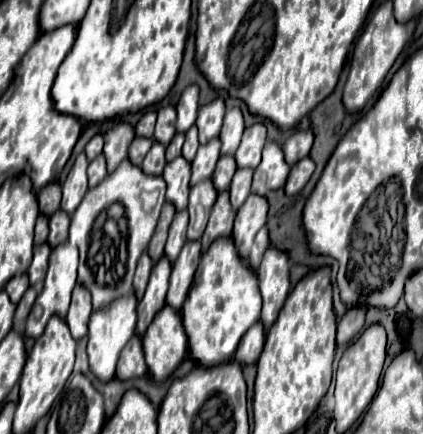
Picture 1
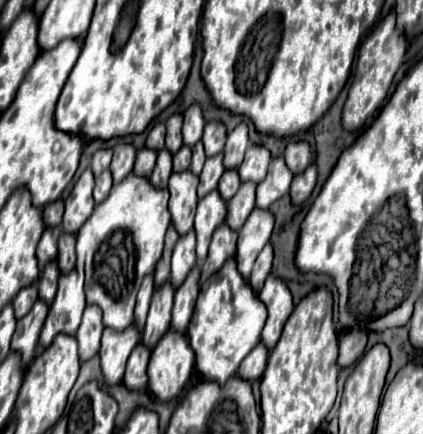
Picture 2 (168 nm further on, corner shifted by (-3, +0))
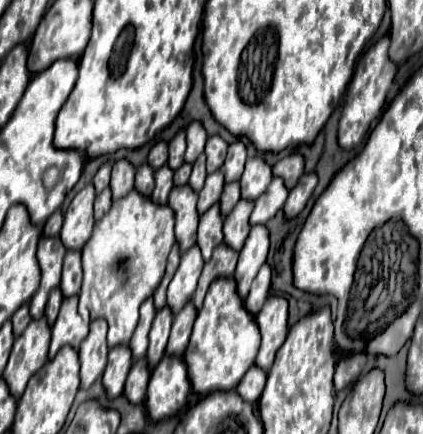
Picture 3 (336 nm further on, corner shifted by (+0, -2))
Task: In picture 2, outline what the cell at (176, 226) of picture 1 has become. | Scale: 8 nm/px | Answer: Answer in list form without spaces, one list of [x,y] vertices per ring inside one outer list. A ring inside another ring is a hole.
[[[190,230],[186,236],[178,238],[174,252],[172,252],[172,276],[170,276],[170,282],[174,288],[178,288],[182,284],[182,280],[186,278],[190,268],[196,264],[194,248],[196,248],[194,230]]]

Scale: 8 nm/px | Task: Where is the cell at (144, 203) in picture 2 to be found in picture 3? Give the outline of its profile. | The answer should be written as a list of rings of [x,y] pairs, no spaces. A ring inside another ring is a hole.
[[[133,190],[125,198],[113,202],[111,210],[103,216],[103,220],[99,220],[95,224],[91,240],[81,250],[83,270],[85,270],[83,290],[91,292],[91,306],[89,306],[91,320],[105,318],[109,322],[109,334],[107,334],[109,348],[129,344],[131,334],[135,332],[135,326],[139,322],[139,306],[147,298],[153,296],[155,288],[163,280],[167,256],[175,244],[173,226],[175,226],[175,216],[173,216],[173,210],[169,206],[159,206],[159,204],[151,202],[149,198],[145,198],[143,194],[139,194],[137,190]]]

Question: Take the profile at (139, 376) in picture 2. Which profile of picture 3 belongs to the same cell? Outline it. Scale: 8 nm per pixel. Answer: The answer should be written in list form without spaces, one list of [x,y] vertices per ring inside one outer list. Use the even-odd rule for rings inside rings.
[[[137,360],[131,366],[131,372],[127,376],[127,384],[125,384],[125,396],[131,404],[143,404],[145,400],[145,392],[147,392],[147,384],[149,384],[149,366],[147,360]]]

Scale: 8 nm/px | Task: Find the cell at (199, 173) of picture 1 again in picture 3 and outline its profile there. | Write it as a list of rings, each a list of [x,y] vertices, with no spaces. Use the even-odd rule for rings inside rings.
[[[217,170],[217,172],[207,176],[205,186],[199,192],[199,204],[197,204],[197,212],[199,214],[205,214],[213,204],[219,202],[223,186],[225,186],[225,182],[223,182],[223,172],[221,170]]]

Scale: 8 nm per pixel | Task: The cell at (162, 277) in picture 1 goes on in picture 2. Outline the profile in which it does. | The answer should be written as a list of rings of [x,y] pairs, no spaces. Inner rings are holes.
[[[170,282],[162,284],[162,288],[154,290],[146,326],[142,332],[142,344],[148,348],[154,348],[160,336],[170,328],[170,310],[172,310],[172,298],[174,298],[174,286]]]

